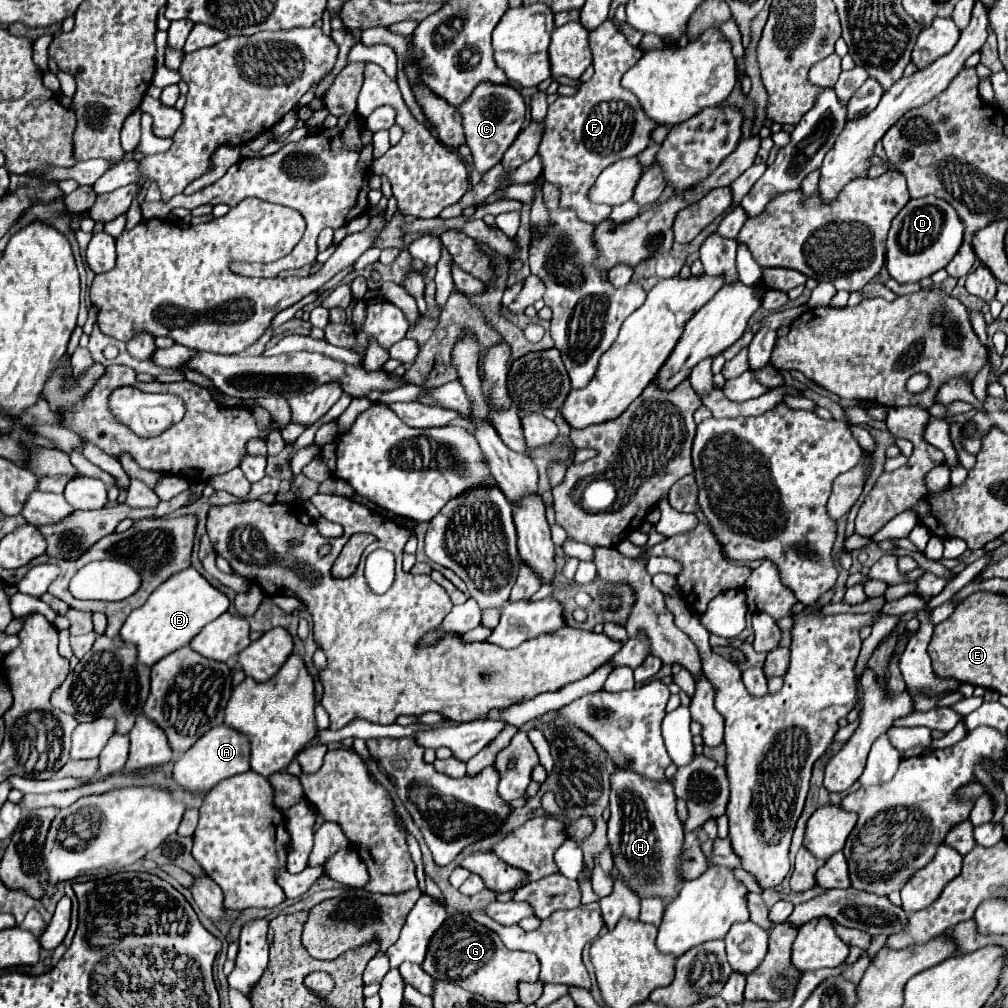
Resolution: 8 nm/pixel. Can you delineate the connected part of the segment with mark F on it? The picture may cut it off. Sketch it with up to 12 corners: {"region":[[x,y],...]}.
{"region":[[610,19],[590,31],[594,75],[548,107],[538,153],[560,207],[588,199],[610,163],[658,123],[620,85],[642,57]]}

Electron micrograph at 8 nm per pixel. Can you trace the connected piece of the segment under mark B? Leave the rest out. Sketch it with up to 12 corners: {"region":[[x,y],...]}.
{"region":[[194,567],[168,577],[120,635],[154,665],[230,599]]}

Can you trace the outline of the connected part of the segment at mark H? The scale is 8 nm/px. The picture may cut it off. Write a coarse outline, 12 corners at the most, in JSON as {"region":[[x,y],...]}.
{"region":[[616,767],[608,843],[638,897],[680,889],[674,789]]}

